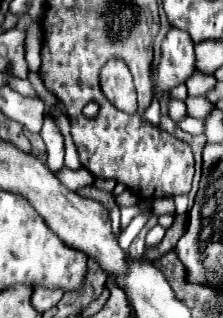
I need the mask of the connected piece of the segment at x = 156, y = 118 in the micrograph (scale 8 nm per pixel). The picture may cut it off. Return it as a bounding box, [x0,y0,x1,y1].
[143,99,161,125]

